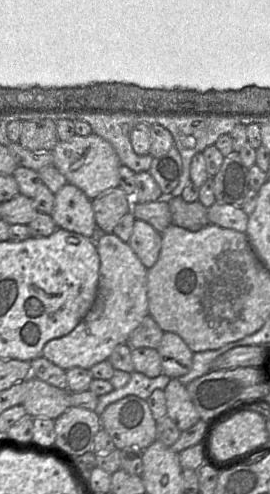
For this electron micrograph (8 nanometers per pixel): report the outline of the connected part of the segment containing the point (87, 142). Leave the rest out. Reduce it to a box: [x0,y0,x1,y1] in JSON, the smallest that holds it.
[53,133,120,200]

